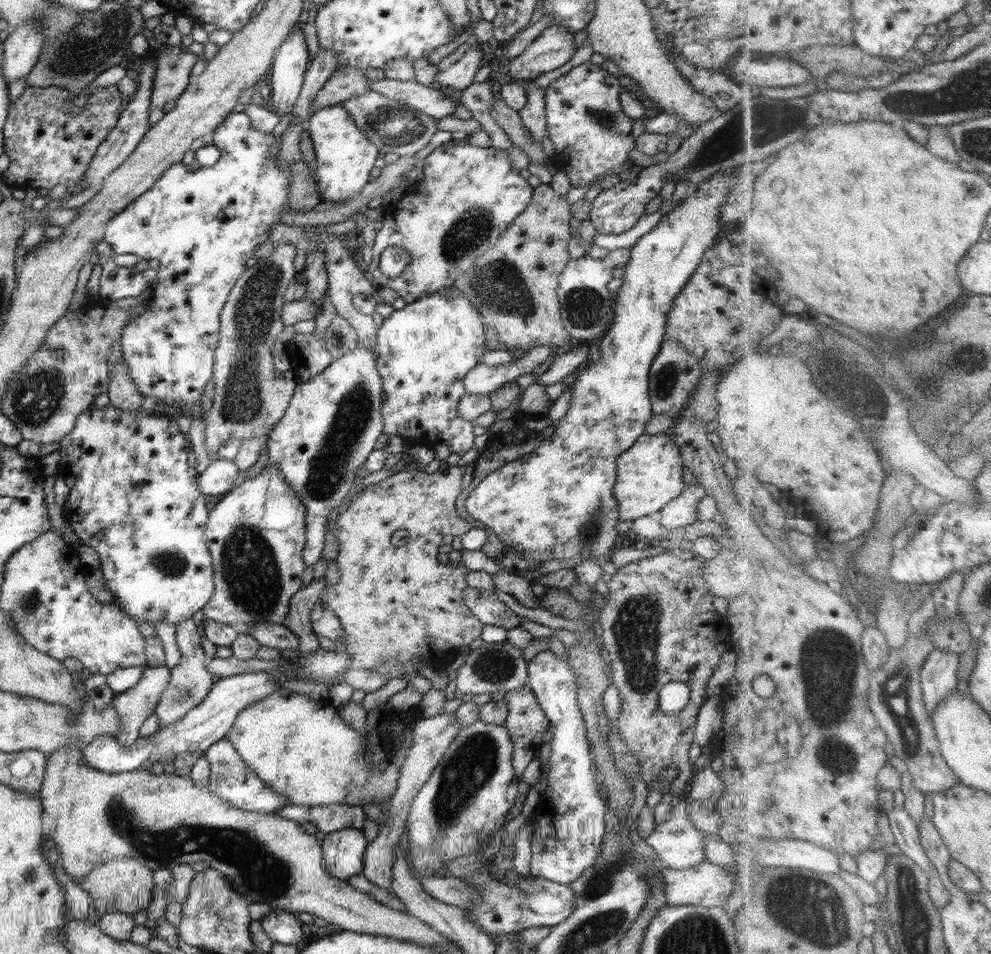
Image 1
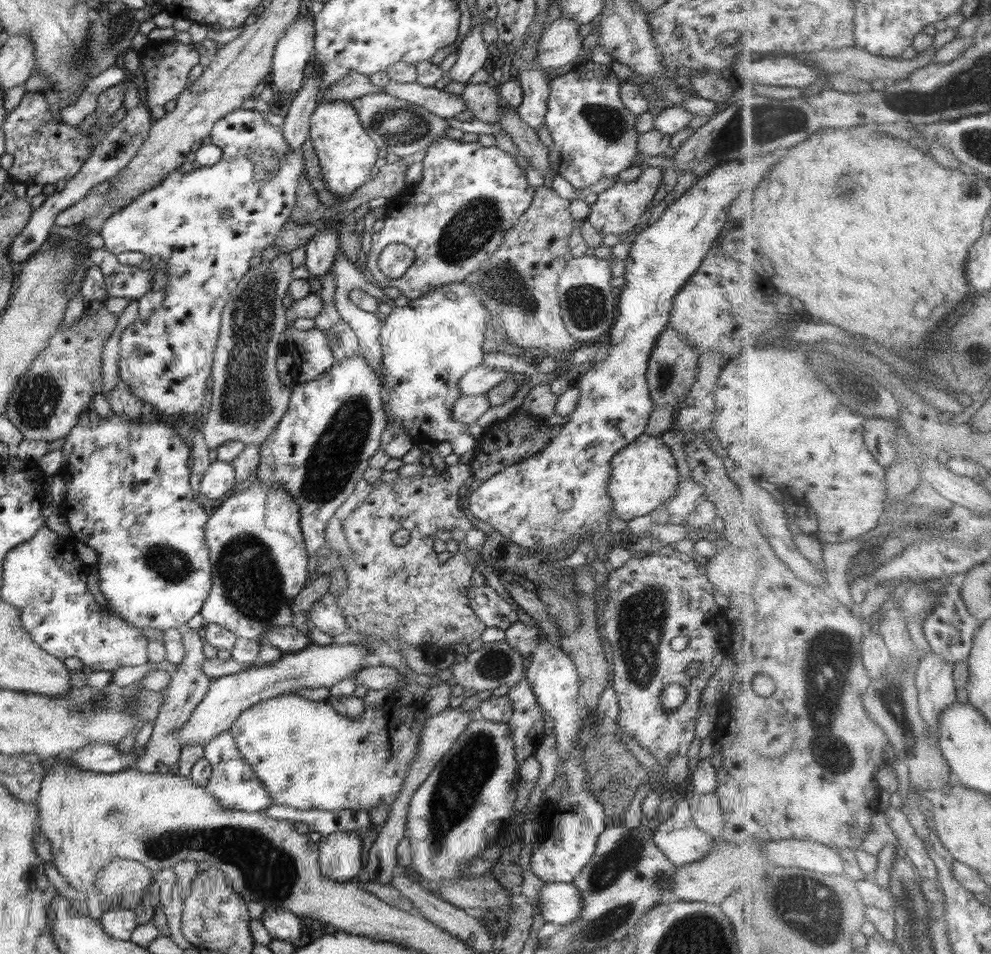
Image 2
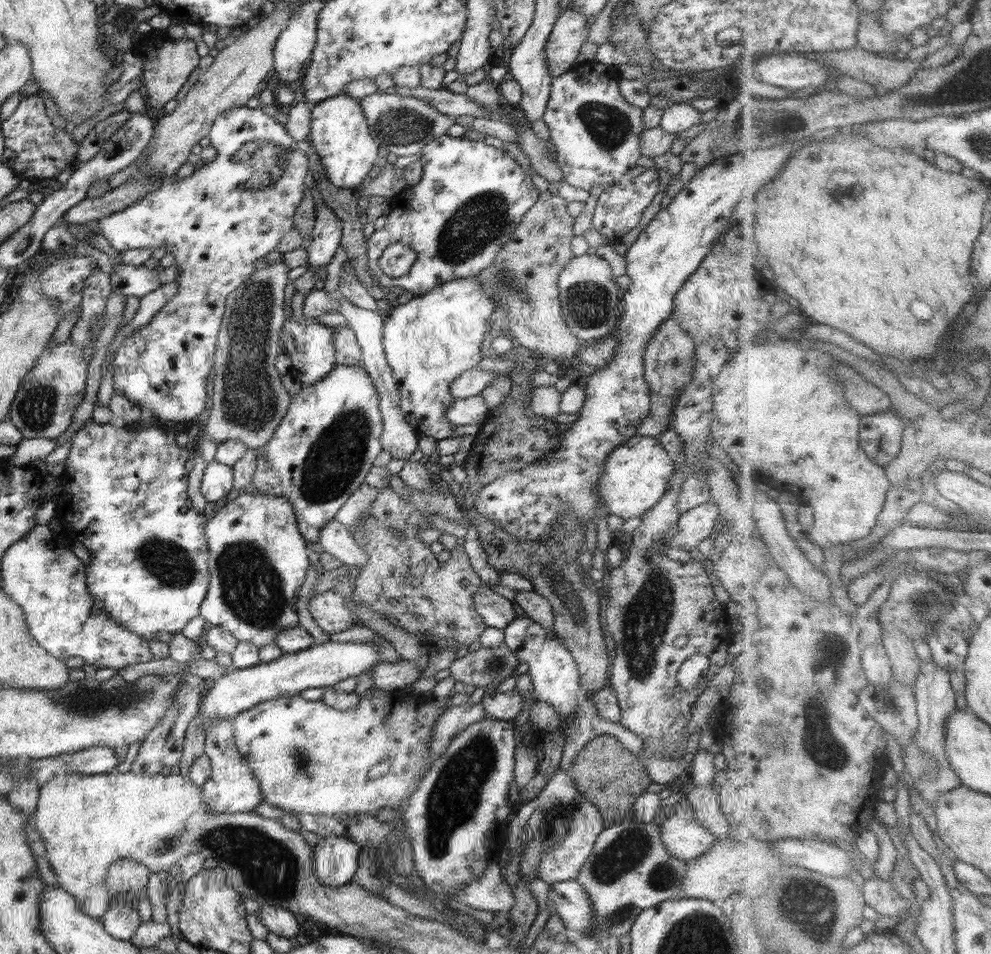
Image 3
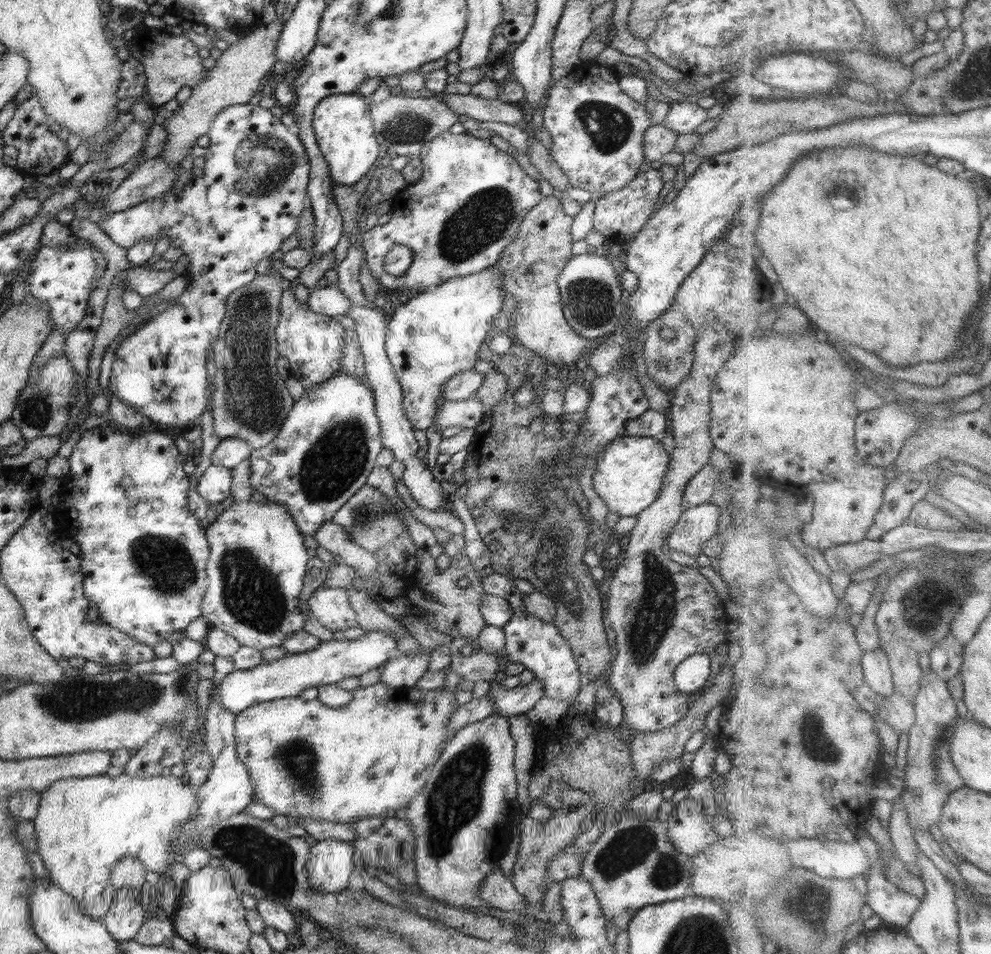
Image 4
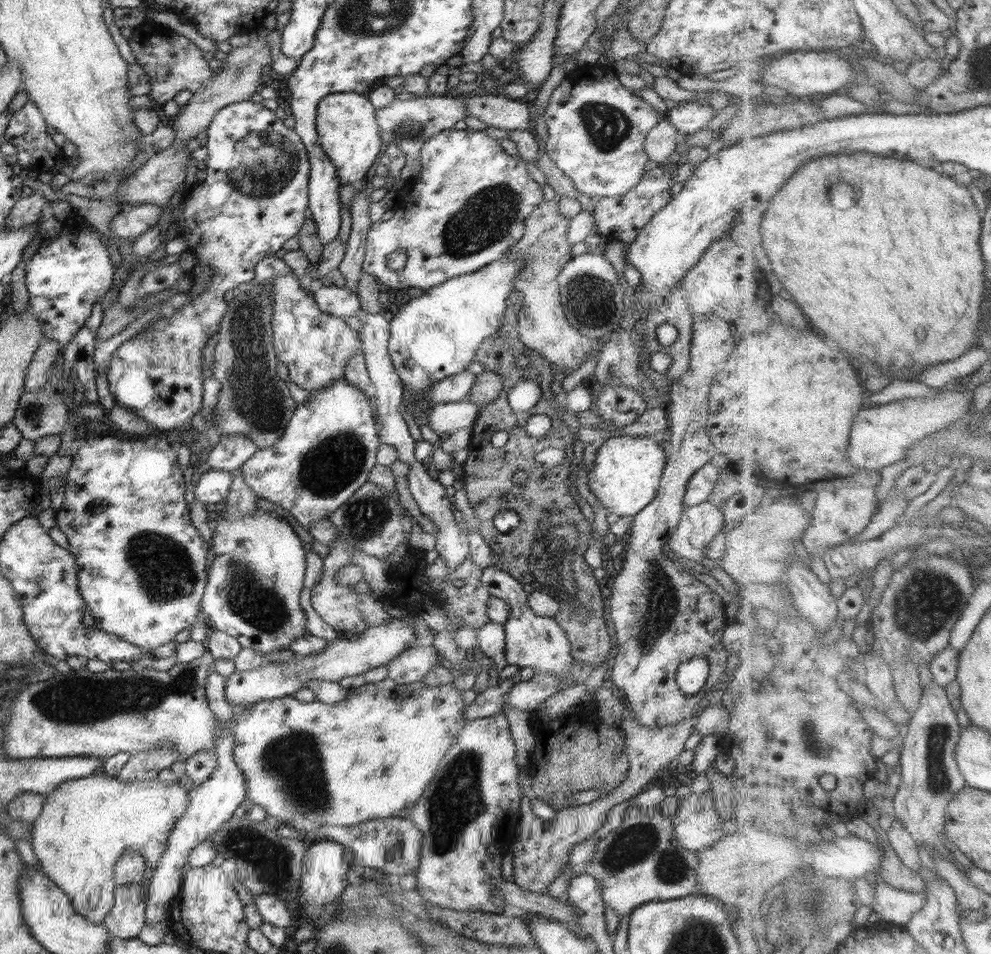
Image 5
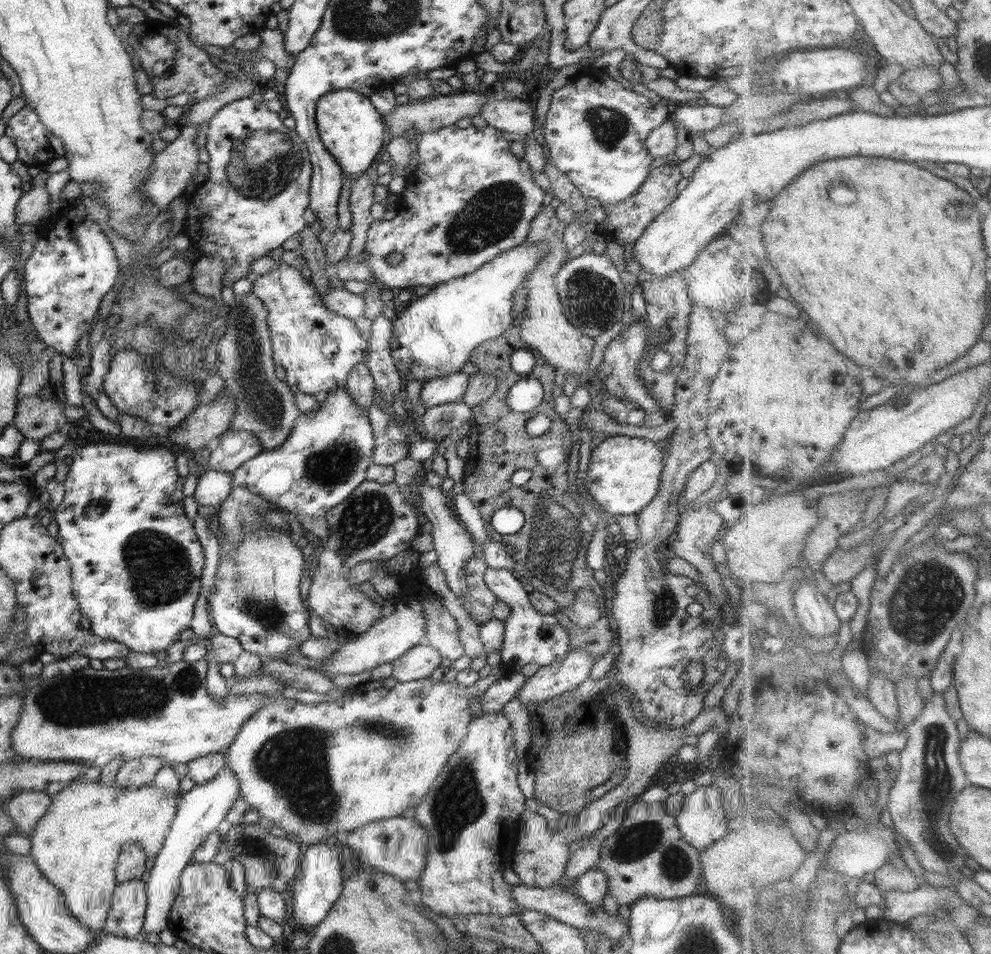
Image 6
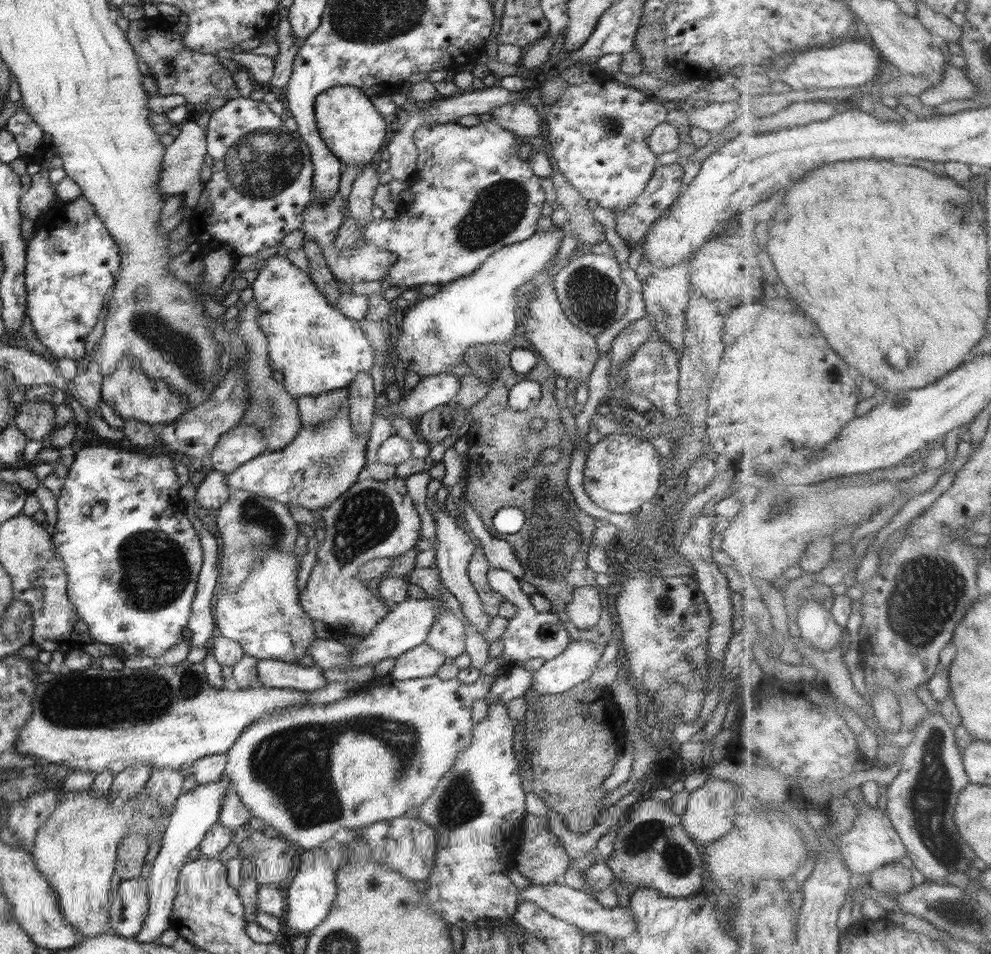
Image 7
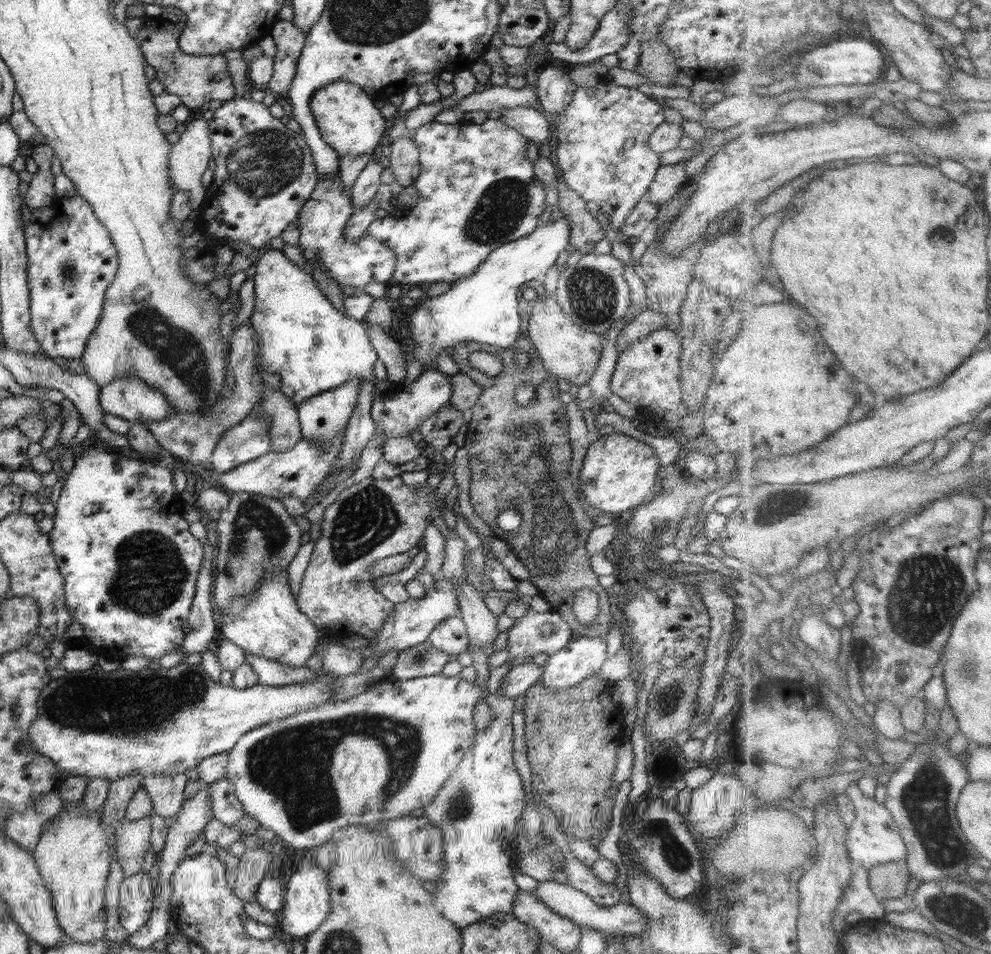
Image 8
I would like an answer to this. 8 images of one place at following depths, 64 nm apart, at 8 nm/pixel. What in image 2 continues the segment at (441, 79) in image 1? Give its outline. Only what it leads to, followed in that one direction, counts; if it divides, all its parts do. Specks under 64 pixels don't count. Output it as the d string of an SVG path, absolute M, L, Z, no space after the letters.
M484 21L476 23L458 47L456 62L450 70L444 71L444 76L448 76L450 82L468 85L468 80L483 68L488 60L489 44L482 38L484 26L487 26Z

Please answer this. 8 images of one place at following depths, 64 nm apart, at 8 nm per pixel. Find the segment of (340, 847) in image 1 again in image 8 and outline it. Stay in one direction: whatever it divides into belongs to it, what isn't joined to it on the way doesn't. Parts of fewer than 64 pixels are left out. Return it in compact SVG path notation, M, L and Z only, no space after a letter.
M313 856L294 872L286 884L284 907L277 913L277 923L286 934L303 938L320 927L330 913L330 883L328 871L318 867Z

